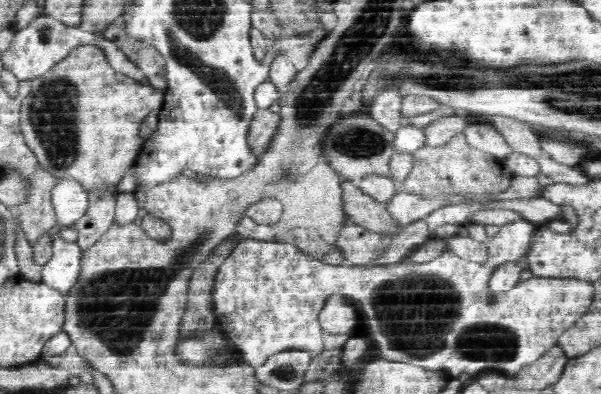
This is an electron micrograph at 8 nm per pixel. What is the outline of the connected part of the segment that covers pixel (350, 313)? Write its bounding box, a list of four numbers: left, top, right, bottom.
[320,295,358,334]

